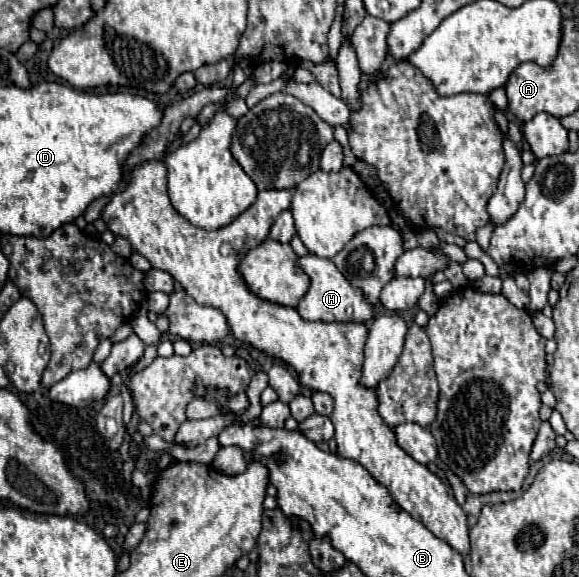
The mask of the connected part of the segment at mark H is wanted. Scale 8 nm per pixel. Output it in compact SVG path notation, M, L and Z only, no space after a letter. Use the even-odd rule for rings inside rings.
M314 254L300 256L296 266L304 270L310 278L310 288L300 298L296 310L304 320L346 320L346 322L368 322L372 318L372 306L364 300L364 296L350 286L350 282L338 272L336 264L328 258L320 258Z

